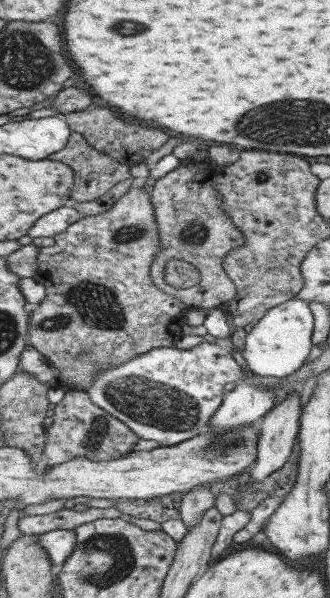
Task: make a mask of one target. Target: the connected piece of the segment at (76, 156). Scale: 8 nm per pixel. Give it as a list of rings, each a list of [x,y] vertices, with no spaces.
[[[71,132],[68,136],[66,145],[60,151],[51,153],[48,159],[66,164],[72,171],[74,177],[74,185],[69,195],[70,203],[72,201],[92,201],[100,197],[106,191],[114,186],[120,186],[122,183],[130,179],[129,163],[120,162],[118,159],[112,159],[99,151],[96,151],[86,140],[76,132]]]

